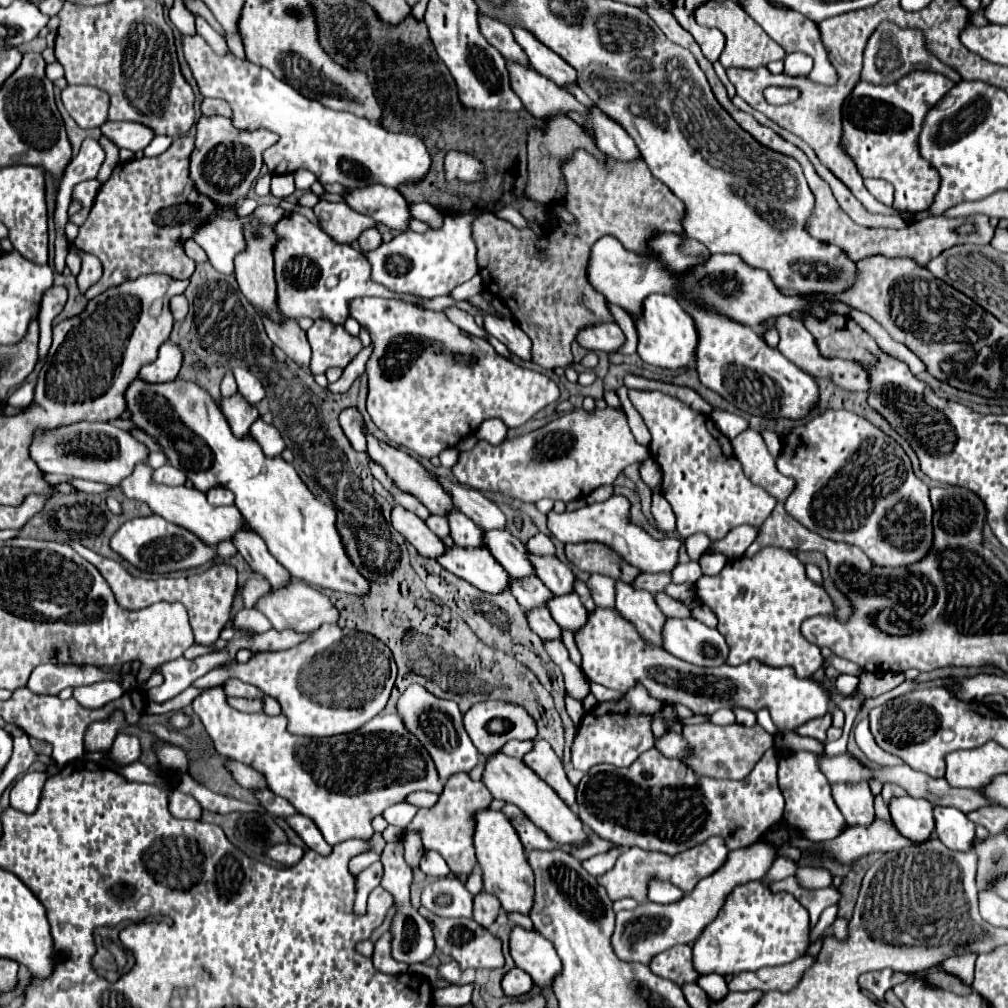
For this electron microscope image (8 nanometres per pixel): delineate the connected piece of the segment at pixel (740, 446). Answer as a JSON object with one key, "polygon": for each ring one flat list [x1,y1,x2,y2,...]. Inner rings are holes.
{"polygon":[[748,429,734,437,732,449,752,483,764,487,778,501,784,501,790,495,790,491,794,489,794,479,778,473,774,457,768,453,766,443,758,431]]}

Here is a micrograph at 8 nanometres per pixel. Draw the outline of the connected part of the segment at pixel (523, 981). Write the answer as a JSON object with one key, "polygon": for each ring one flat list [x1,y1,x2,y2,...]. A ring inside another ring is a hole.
{"polygon":[[514,967,510,971,506,971,506,975,502,977,502,991,504,995,508,997,518,997,518,995,524,995,532,989,532,979,528,973,524,973,522,969]]}

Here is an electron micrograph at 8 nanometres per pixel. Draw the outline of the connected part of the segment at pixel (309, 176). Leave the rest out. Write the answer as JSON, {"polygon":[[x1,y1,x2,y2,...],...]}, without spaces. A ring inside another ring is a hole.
{"polygon":[[300,169,293,173,296,189,309,189,317,181,316,176,308,170]]}

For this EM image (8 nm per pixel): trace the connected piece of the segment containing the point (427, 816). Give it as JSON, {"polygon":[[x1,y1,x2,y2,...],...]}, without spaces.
{"polygon":[[456,773,444,785,442,795,430,809,420,809,406,831,416,831,422,837,424,849,436,851,444,857,454,875,470,875,476,865,472,833,474,833,474,813,486,809,492,803,492,795,482,781,472,781,468,773]]}

